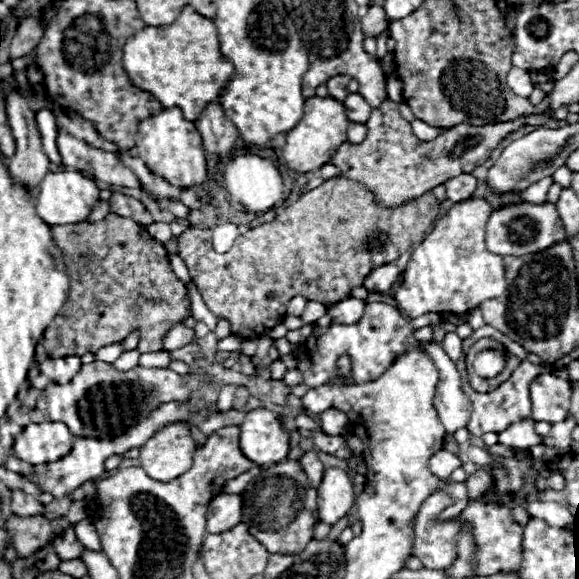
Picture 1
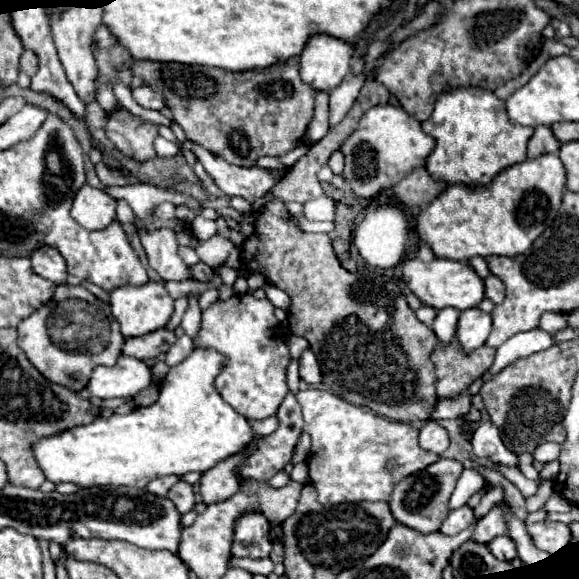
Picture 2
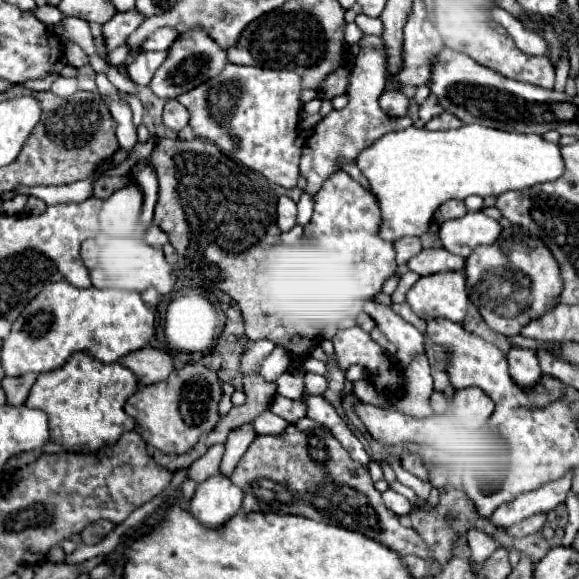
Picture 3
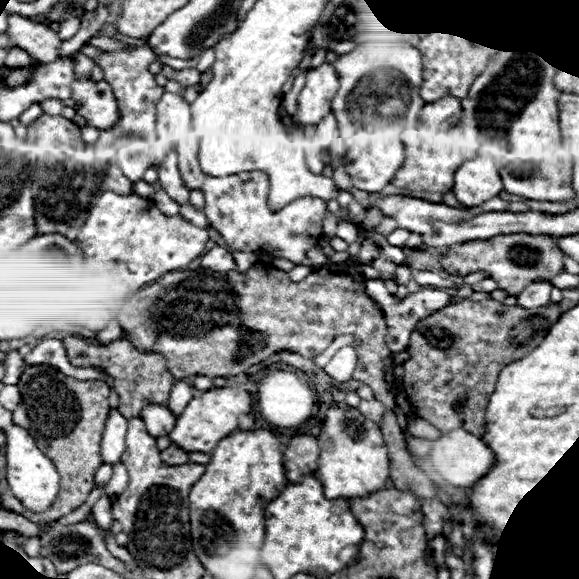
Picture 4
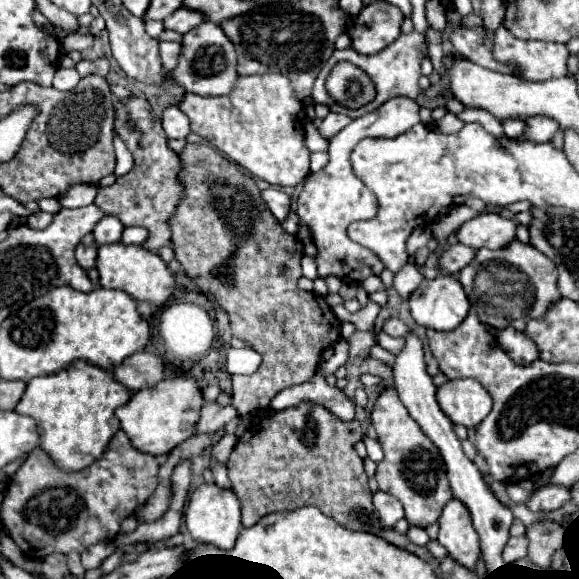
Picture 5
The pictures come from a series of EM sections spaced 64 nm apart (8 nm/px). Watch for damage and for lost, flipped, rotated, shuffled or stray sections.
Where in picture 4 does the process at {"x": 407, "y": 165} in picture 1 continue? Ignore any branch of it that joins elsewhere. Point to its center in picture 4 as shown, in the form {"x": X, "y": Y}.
{"x": 142, "y": 377}

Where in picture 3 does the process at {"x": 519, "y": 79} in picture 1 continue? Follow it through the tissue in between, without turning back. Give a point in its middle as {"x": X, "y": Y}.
{"x": 64, "y": 87}

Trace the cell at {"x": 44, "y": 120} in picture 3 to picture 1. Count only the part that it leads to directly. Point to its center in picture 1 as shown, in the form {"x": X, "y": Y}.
{"x": 452, "y": 55}

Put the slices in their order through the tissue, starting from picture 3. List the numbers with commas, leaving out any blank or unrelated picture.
3, 2, 4, 5, 1

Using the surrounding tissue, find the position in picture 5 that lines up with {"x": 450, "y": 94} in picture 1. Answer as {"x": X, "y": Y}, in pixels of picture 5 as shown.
{"x": 84, "y": 143}

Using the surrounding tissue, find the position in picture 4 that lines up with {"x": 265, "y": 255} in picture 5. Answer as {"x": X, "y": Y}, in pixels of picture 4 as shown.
{"x": 254, "y": 296}

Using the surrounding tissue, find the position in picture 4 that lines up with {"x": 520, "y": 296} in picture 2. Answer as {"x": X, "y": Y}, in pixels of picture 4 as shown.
{"x": 153, "y": 470}

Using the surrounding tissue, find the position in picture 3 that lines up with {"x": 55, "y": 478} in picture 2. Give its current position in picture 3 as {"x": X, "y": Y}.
{"x": 554, "y": 146}

